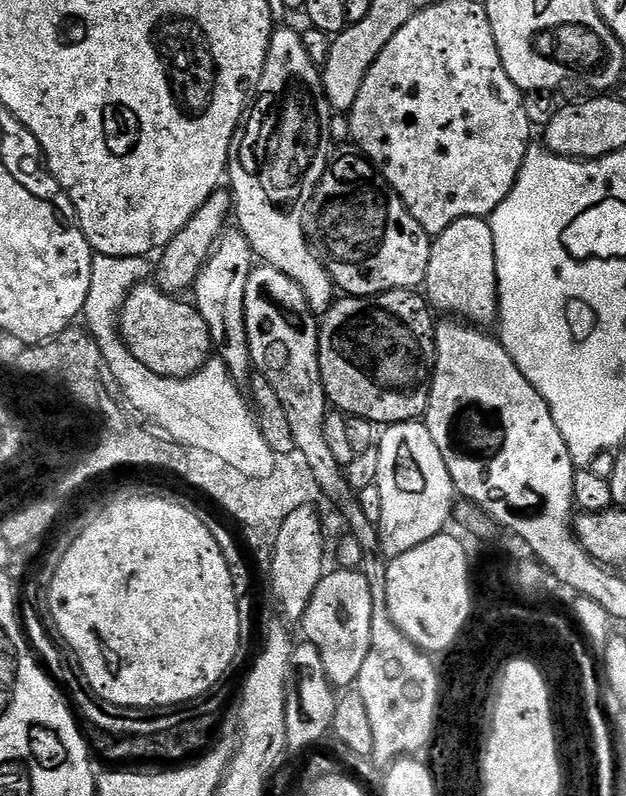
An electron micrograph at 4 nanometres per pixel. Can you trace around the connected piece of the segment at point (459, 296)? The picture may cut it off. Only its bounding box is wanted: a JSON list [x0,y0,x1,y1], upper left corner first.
[423,217,500,326]

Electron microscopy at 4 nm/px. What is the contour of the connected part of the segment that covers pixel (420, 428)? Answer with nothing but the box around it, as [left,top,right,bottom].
[375,420,458,557]

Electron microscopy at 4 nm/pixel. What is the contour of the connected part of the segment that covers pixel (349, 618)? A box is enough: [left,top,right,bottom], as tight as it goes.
[302,570,371,690]

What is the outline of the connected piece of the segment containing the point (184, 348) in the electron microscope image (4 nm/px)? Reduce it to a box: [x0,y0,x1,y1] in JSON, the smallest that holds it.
[119,282,213,379]

